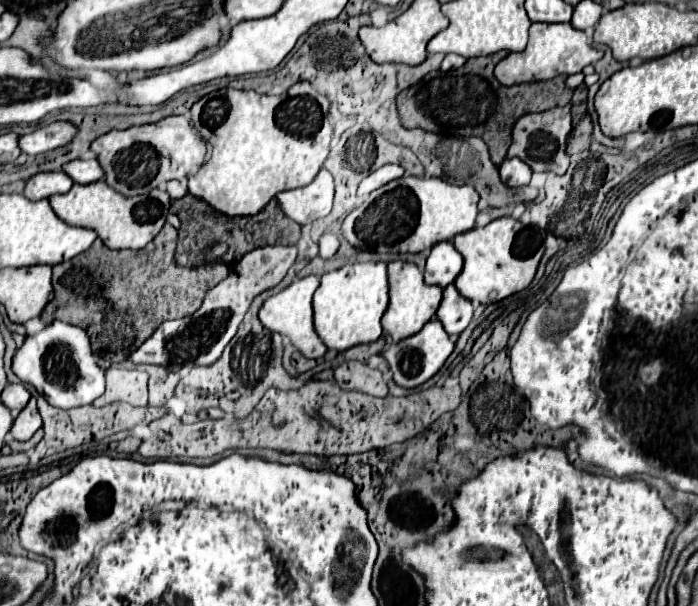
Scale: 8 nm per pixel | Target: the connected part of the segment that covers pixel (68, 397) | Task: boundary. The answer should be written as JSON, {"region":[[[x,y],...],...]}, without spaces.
{"region":[[[54,320],[42,332],[26,336],[22,348],[12,358],[12,372],[24,382],[32,384],[56,408],[76,408],[92,404],[104,394],[104,370],[96,364],[88,334],[78,326]]]}

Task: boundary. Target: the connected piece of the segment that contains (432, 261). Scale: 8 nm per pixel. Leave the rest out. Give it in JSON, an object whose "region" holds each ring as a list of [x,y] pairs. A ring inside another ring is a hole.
{"region":[[[440,242],[430,250],[426,258],[424,282],[430,286],[444,288],[456,280],[460,270],[462,270],[462,256],[456,252],[452,242]]]}

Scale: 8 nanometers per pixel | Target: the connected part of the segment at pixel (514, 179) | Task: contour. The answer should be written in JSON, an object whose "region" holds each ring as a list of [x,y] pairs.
{"region":[[[506,158],[500,166],[500,178],[510,188],[526,186],[530,182],[530,176],[532,170],[520,158]]]}

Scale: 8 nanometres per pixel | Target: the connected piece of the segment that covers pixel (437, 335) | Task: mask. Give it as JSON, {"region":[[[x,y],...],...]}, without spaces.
{"region":[[[432,318],[418,334],[408,336],[406,340],[400,340],[398,344],[390,344],[382,352],[382,356],[388,360],[388,366],[392,370],[392,378],[398,386],[416,388],[440,370],[440,366],[446,362],[446,358],[452,354],[452,350],[454,350],[454,342],[448,338],[444,326],[440,324],[440,320]]]}

